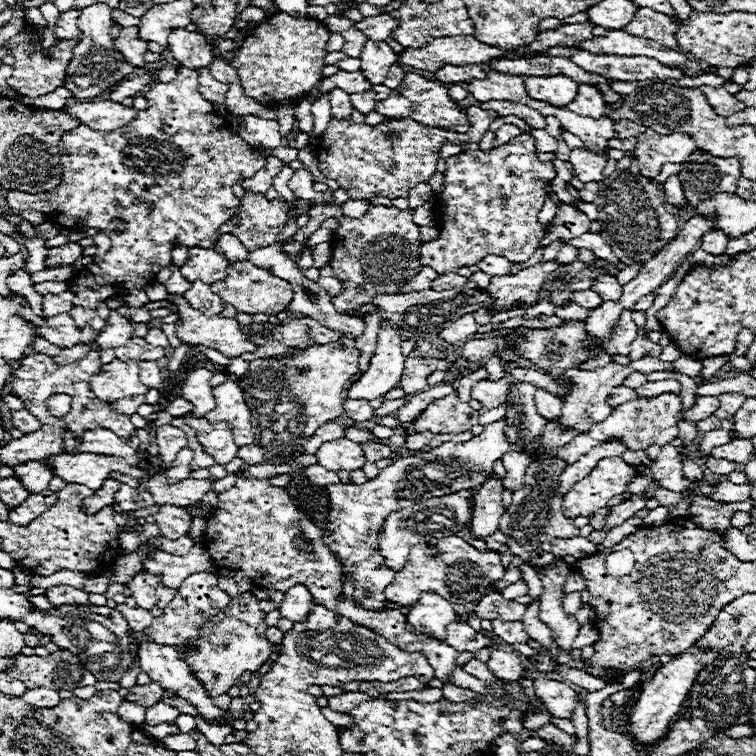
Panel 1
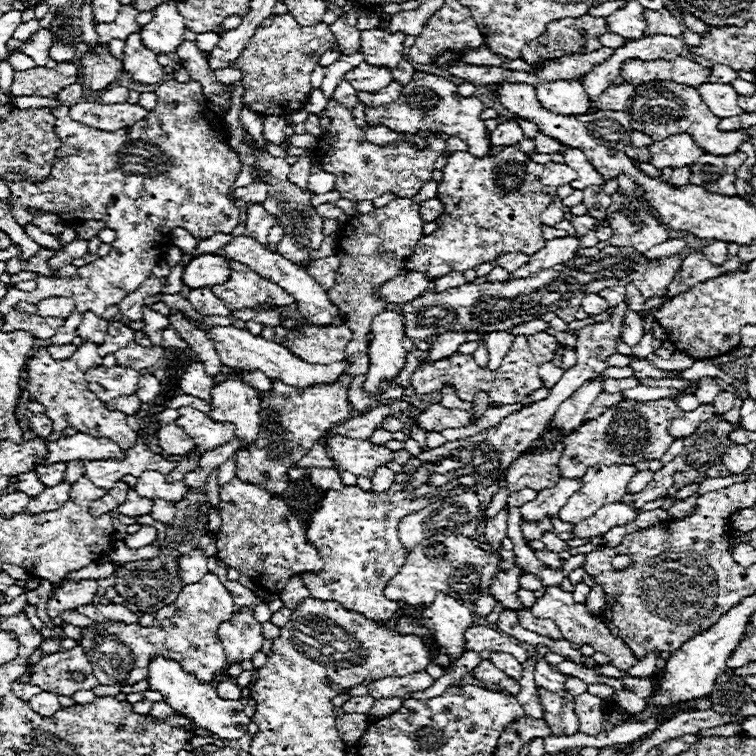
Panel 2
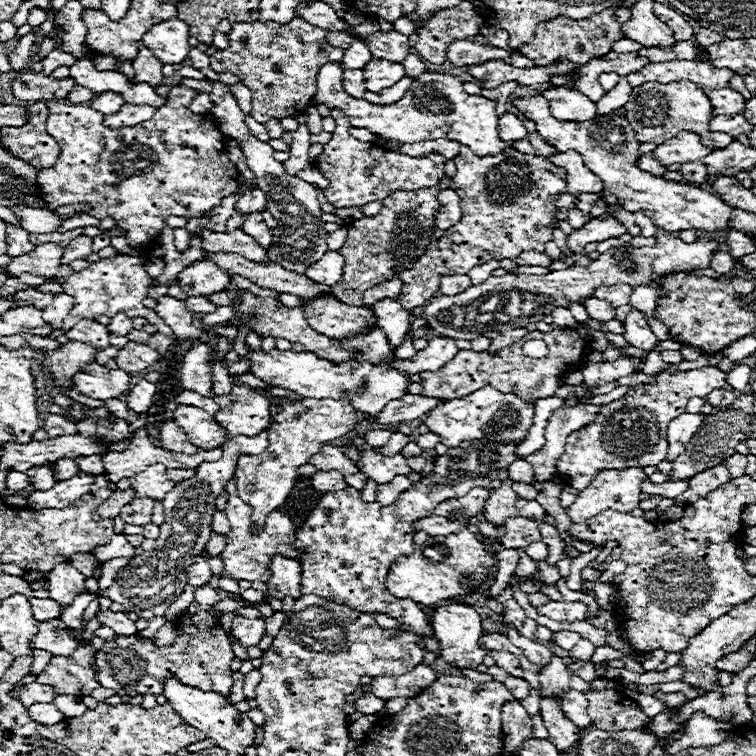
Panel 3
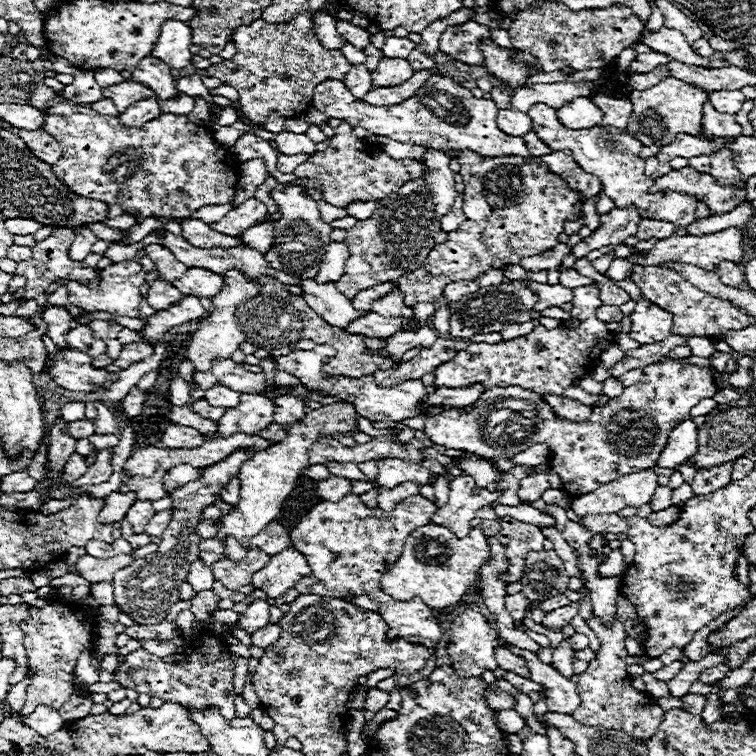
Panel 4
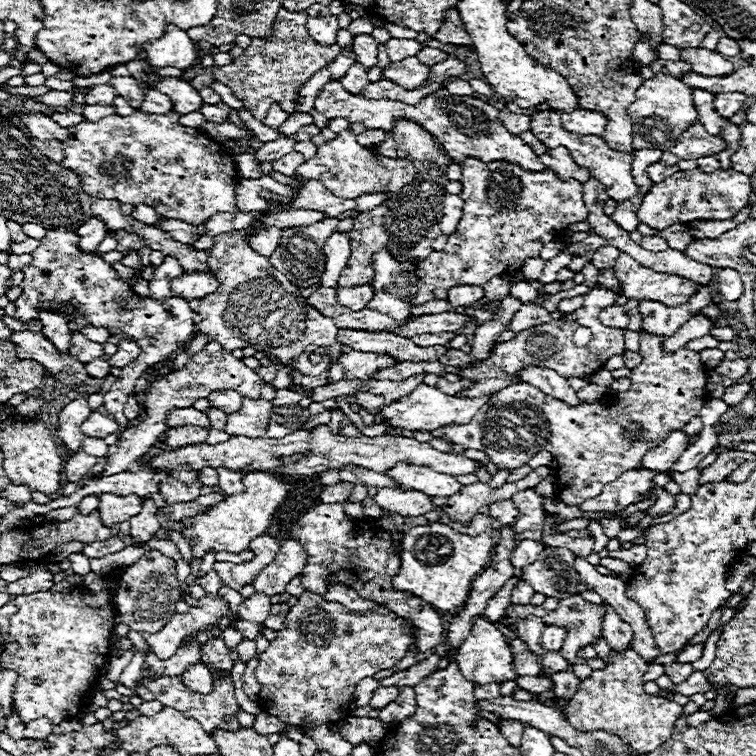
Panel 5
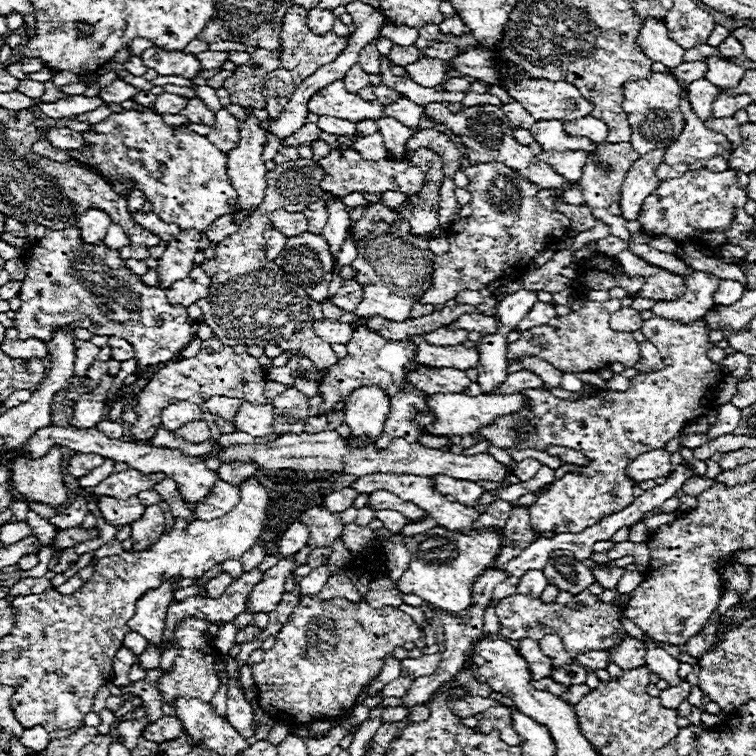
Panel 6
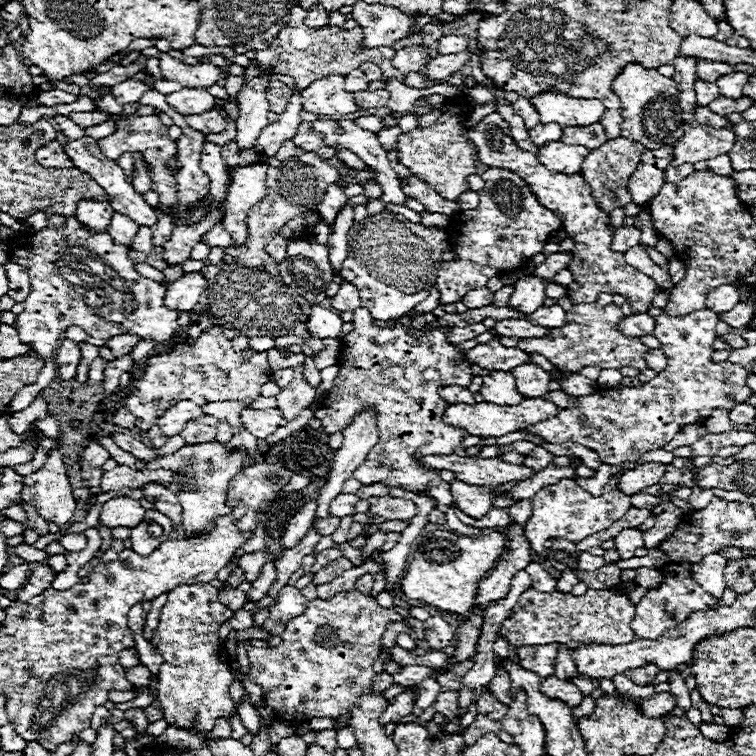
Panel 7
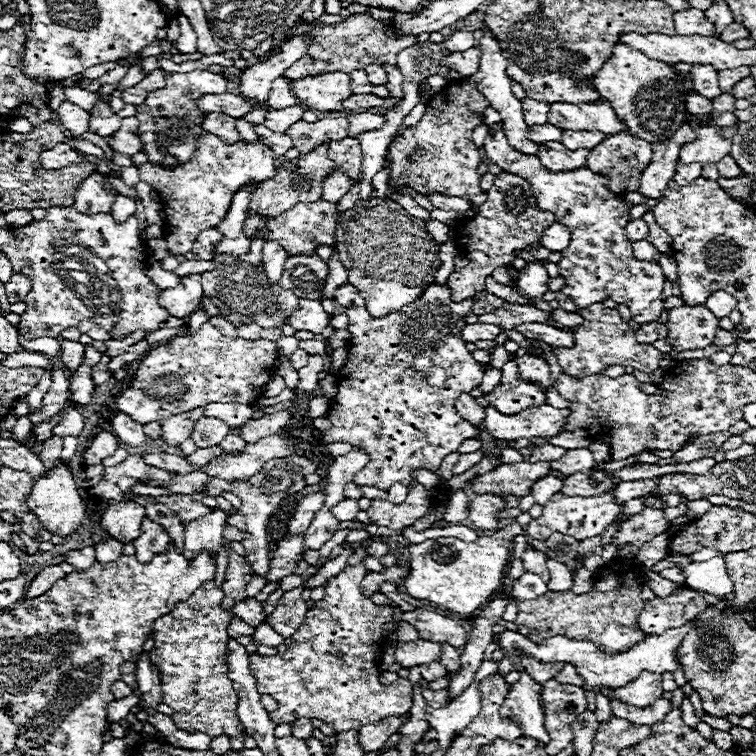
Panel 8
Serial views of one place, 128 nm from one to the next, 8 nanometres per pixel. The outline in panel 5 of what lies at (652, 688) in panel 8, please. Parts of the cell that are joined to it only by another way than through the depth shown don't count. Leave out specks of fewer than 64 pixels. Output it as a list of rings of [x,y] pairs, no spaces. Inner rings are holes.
[[[606,606],[606,616],[604,616],[604,624],[602,624],[602,636],[606,638],[608,646],[616,652],[624,652],[628,646],[632,646],[632,638],[634,632],[632,628],[620,620],[620,616],[612,610],[612,606]]]

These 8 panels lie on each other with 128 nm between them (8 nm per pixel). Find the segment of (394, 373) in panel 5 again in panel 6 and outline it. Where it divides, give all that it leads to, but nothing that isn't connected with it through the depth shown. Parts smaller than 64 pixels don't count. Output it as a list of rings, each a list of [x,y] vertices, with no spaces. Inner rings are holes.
[[[418,368],[416,372],[408,372],[410,382],[428,394],[448,394],[448,392],[466,392],[470,378],[462,370],[448,368]]]

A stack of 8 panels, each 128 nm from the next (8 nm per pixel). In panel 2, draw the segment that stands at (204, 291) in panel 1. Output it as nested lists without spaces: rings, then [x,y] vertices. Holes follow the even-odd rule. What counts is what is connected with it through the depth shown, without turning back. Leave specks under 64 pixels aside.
[[[198,288],[188,294],[188,300],[196,312],[202,316],[230,316],[230,310],[224,306],[220,298],[212,294],[210,288]]]

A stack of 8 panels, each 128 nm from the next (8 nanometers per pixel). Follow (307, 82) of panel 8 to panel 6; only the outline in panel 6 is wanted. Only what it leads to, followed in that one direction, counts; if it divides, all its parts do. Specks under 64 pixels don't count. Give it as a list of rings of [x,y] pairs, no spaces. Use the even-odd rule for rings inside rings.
[[[336,80],[330,86],[318,90],[308,102],[308,112],[318,116],[334,116],[350,122],[362,122],[366,118],[378,120],[384,116],[382,104],[366,102],[358,98],[358,94],[346,92],[342,80]]]

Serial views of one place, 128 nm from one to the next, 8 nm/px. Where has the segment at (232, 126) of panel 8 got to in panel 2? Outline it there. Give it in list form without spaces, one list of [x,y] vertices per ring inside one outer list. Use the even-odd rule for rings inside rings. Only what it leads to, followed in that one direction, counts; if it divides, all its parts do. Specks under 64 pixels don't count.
[[[130,34],[130,38],[126,40],[126,48],[124,48],[124,70],[142,84],[160,84],[164,78],[164,70],[156,60],[156,54],[152,50],[148,50],[142,40],[140,34]]]

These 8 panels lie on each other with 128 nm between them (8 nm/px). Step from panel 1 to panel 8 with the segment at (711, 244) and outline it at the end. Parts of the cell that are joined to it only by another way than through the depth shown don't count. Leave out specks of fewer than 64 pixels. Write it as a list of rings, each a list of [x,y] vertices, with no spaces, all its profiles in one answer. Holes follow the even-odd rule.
[[[718,290],[706,300],[706,308],[714,312],[716,318],[724,318],[736,308],[736,298],[732,294],[726,294],[724,290]]]

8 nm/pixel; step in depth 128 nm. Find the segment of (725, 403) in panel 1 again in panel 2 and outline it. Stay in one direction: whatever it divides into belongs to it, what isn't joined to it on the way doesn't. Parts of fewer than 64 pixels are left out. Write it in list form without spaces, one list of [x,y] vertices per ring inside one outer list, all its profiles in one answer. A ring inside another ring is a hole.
[[[718,392],[718,396],[714,398],[714,402],[712,402],[712,406],[714,406],[714,410],[718,412],[718,414],[726,414],[728,410],[732,410],[732,406],[734,406],[734,402],[736,402],[736,396],[732,394],[732,392]]]

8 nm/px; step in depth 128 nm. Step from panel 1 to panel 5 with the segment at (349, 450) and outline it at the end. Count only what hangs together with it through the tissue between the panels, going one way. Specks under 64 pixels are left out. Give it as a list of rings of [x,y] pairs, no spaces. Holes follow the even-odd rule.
[[[398,464],[394,466],[394,470],[390,470],[388,476],[394,478],[402,488],[412,488],[424,492],[426,496],[454,496],[458,494],[458,490],[462,490],[462,484],[456,478],[424,466]]]

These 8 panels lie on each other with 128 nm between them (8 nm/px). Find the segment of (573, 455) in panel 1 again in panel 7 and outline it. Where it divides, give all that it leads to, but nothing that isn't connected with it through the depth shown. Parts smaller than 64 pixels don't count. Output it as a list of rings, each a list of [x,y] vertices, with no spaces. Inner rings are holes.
[[[708,308],[684,316],[658,316],[654,336],[660,340],[662,352],[668,358],[666,370],[646,386],[638,388],[614,386],[578,398],[568,396],[564,390],[548,392],[546,400],[554,402],[560,408],[560,414],[558,418],[530,426],[530,432],[552,444],[576,442],[588,446],[600,454],[604,464],[622,464],[638,460],[648,450],[662,448],[688,424],[704,424],[716,408],[730,412],[736,404],[742,404],[752,396],[752,390],[746,384],[750,372],[732,362],[712,362],[716,324],[718,314]],[[618,476],[610,478],[602,496],[590,496],[582,490],[574,480],[562,480],[554,486],[540,490],[532,500],[532,516],[524,526],[524,536],[528,538],[530,546],[538,554],[546,554],[544,542],[550,538],[566,538],[570,542],[580,542],[586,536],[592,536],[600,530],[612,526],[612,522],[620,520],[626,510],[632,508],[630,498],[626,494],[618,494]]]

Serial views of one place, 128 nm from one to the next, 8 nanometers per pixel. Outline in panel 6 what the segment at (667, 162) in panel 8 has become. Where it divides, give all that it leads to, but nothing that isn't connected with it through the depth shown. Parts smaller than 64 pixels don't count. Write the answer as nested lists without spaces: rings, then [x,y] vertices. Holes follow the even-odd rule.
[[[650,150],[650,154],[642,154],[638,162],[634,162],[632,168],[628,170],[620,198],[622,216],[626,220],[636,220],[642,210],[644,198],[650,196],[660,186],[660,180],[656,178],[654,172],[662,162],[664,150]]]

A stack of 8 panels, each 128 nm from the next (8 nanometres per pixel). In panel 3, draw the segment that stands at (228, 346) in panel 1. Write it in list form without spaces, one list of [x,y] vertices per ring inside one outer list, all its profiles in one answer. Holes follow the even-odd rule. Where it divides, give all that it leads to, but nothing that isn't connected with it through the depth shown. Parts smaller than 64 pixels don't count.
[[[248,348],[248,358],[252,362],[250,372],[272,386],[294,390],[304,398],[336,400],[340,398],[342,392],[346,392],[352,406],[358,412],[370,416],[378,416],[388,402],[402,398],[406,394],[406,388],[410,386],[410,380],[402,376],[398,370],[374,366],[370,362],[346,362],[342,366],[334,366],[332,362],[318,358],[314,352],[292,352],[292,350],[278,350],[278,348],[274,348],[272,352],[262,352],[262,350],[254,352]]]

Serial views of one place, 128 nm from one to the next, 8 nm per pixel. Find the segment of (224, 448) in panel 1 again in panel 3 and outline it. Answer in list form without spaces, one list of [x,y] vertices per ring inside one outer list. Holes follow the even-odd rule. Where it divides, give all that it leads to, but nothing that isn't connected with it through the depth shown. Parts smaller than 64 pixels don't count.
[[[178,404],[172,420],[178,422],[178,426],[190,434],[190,442],[202,450],[212,450],[226,442],[226,430],[222,430],[222,426],[218,426],[218,422],[208,412],[196,406]]]

